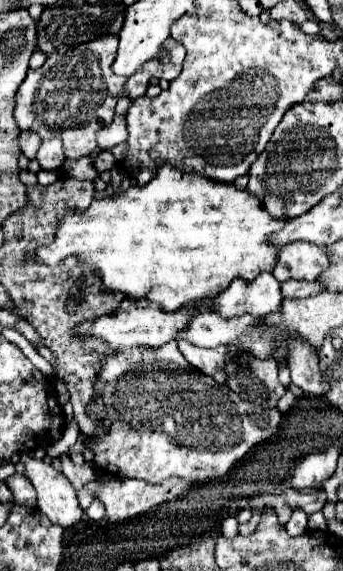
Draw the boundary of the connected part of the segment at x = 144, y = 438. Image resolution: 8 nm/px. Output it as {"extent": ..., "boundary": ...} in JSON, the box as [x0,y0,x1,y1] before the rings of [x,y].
{"extent":[91,341,281,483],"boundary":[[[175,341],[163,347],[133,347],[117,355],[111,355],[95,383],[95,393],[103,395],[107,417],[113,421],[111,429],[103,437],[91,437],[95,461],[93,465],[113,477],[135,477],[149,483],[161,483],[169,477],[185,477],[197,481],[205,477],[205,465],[209,465],[209,479],[227,475],[237,461],[245,459],[255,445],[271,441],[281,425],[281,411],[269,407],[257,407],[243,401],[227,385],[219,385],[213,377],[193,369]]]}

